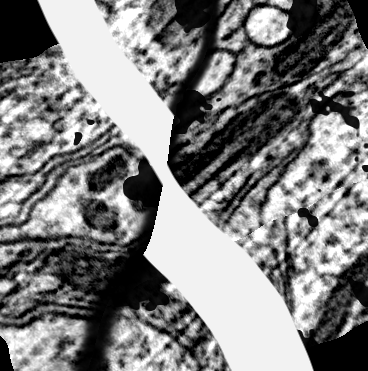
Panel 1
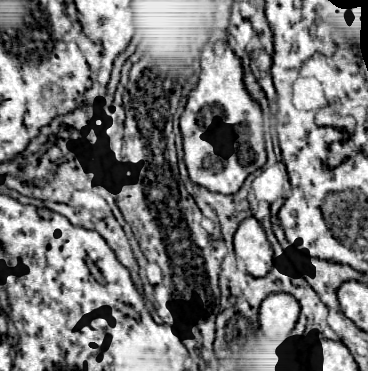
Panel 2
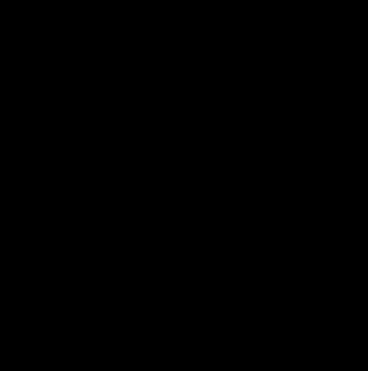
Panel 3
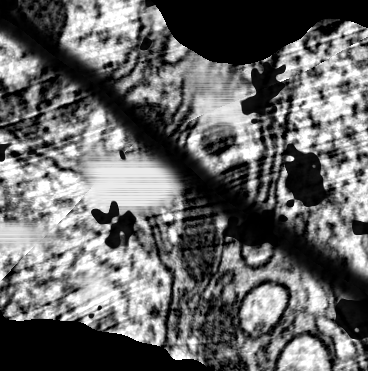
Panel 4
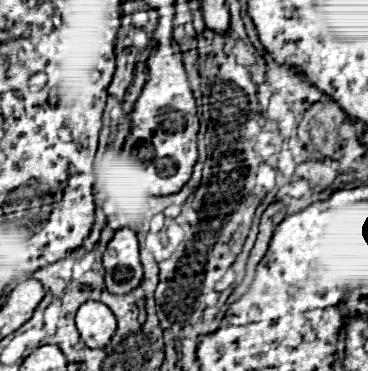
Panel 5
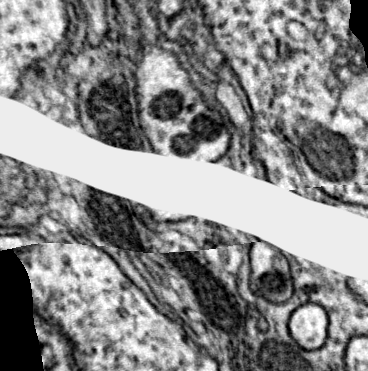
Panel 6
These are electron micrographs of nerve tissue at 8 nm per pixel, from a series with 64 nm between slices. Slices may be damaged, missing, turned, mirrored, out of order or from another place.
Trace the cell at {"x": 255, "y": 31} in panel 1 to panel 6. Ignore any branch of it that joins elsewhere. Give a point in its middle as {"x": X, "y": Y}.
{"x": 307, "y": 326}

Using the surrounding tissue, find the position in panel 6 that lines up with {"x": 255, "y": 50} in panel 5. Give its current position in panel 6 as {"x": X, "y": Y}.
{"x": 73, "y": 52}

